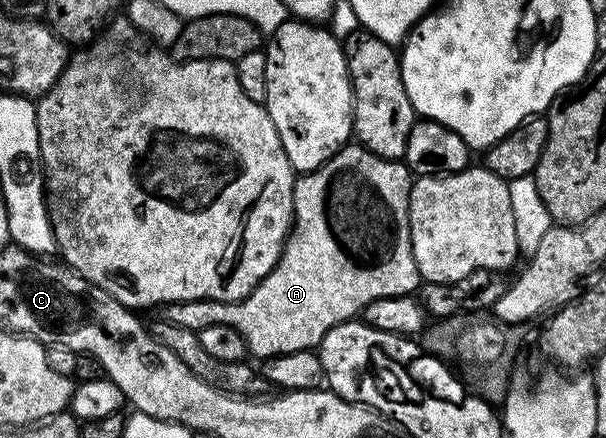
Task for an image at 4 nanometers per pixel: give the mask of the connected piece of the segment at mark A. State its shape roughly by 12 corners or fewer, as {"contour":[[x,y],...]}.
{"contour":[[358,145],[296,178],[243,300],[168,303],[262,361],[418,292],[406,162]]}

